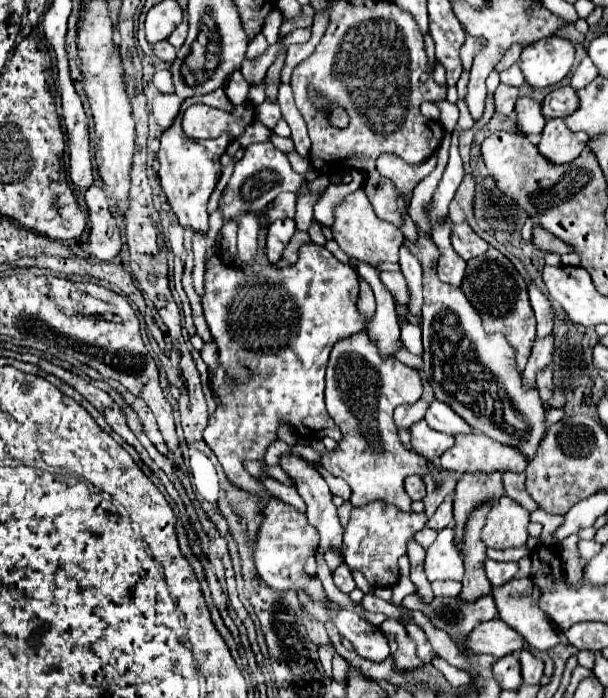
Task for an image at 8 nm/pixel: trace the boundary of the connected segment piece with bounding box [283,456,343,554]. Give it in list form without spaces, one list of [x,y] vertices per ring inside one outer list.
[[[287,456],[283,458],[283,468],[285,472],[297,482],[297,492],[299,496],[305,500],[307,504],[307,518],[309,518],[309,524],[313,524],[319,532],[319,546],[317,546],[317,552],[319,554],[325,554],[327,550],[333,550],[337,554],[341,554],[341,542],[343,542],[343,526],[339,524],[339,518],[337,518],[337,508],[333,504],[333,494],[327,486],[327,482],[323,480],[323,476],[313,470],[305,460],[297,458],[297,456]]]

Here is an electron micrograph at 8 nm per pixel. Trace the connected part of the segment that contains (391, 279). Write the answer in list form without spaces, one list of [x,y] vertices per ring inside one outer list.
[[[395,270],[395,272],[381,272],[381,280],[383,280],[383,284],[387,286],[387,290],[393,294],[393,298],[395,298],[399,304],[407,306],[409,292],[407,292],[407,288],[405,288],[405,278],[401,276],[401,272],[399,272],[399,270]]]

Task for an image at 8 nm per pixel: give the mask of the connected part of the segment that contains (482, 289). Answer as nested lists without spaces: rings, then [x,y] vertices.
[[[489,248],[485,254],[473,258],[467,262],[465,278],[461,284],[461,290],[469,298],[469,302],[477,308],[477,312],[483,318],[485,332],[503,332],[511,346],[517,352],[517,368],[519,372],[525,370],[527,358],[531,354],[533,342],[535,342],[535,316],[533,308],[529,304],[527,296],[527,284],[521,278],[521,274],[515,270],[511,260],[503,256],[497,248]]]

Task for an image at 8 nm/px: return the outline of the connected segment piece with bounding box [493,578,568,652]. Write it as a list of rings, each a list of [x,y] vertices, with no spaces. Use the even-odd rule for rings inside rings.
[[[513,578],[507,584],[503,584],[501,588],[493,588],[493,598],[495,598],[497,610],[499,610],[499,618],[505,624],[513,626],[519,634],[523,634],[523,638],[529,642],[529,646],[533,646],[541,652],[547,652],[555,644],[568,644],[565,634],[553,626],[553,622],[545,616],[545,612],[541,612],[541,608],[537,604],[533,604],[531,592],[533,592],[531,578],[523,578],[523,580]]]

